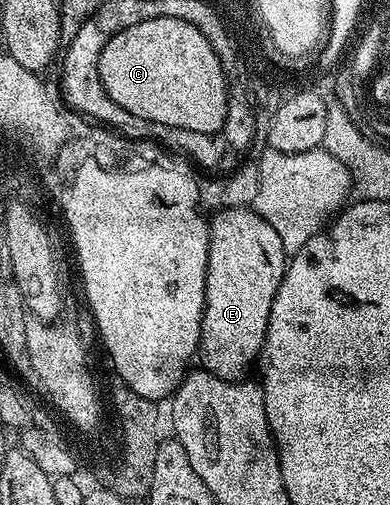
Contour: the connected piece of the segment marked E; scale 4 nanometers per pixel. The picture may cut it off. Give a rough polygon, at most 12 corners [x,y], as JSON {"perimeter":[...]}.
{"perimeter":[[251,207],[210,216],[198,354],[243,381],[289,253]]}

